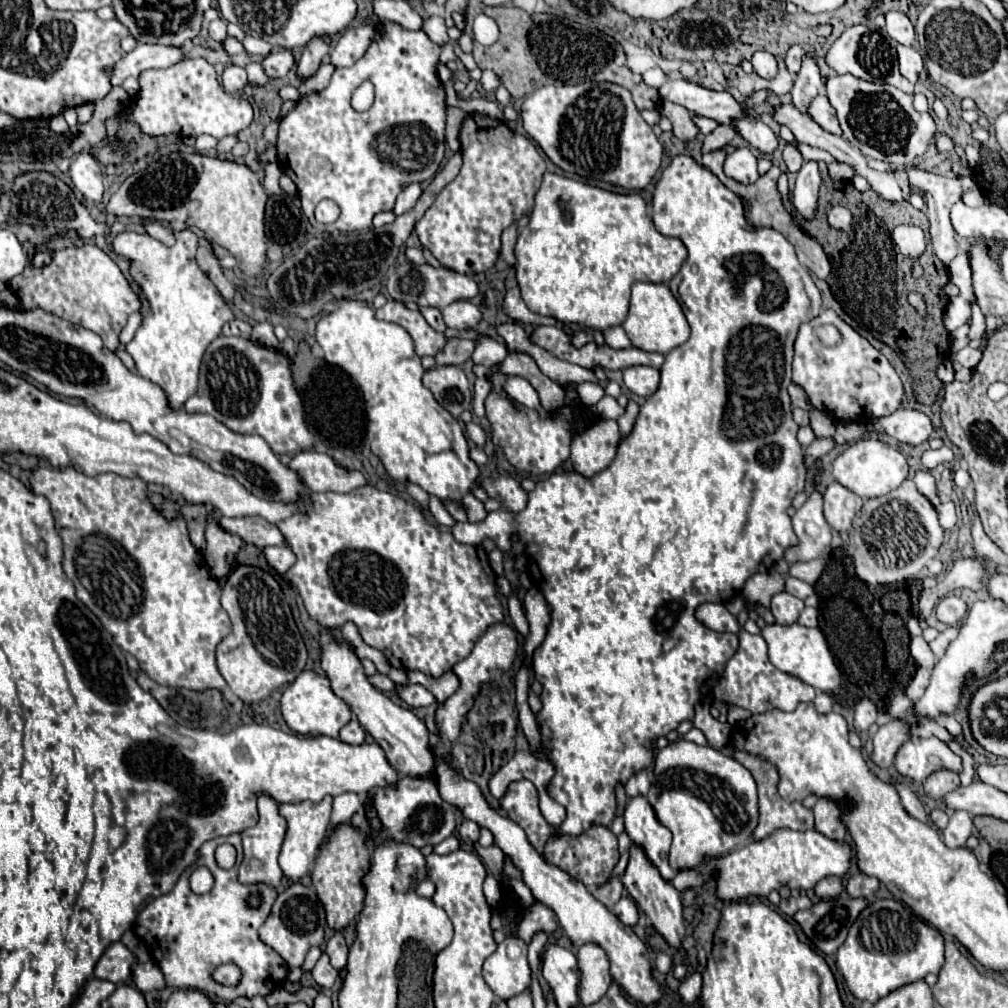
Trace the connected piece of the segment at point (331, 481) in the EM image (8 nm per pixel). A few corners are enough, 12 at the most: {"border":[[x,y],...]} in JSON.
{"border":[[298,452],[290,468],[310,492],[350,492],[366,484],[362,472],[332,456]]}

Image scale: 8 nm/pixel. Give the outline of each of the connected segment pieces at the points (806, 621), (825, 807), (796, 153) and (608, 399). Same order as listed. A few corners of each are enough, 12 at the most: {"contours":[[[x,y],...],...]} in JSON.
{"contours":[[[806,606],[798,622],[818,626],[818,610]],[[820,798],[814,806],[814,830],[842,842],[846,828],[834,800]],[[796,140],[784,146],[784,162],[794,174],[802,168],[804,158]],[[604,396],[598,402],[600,416],[620,418],[626,412],[616,398]]]}

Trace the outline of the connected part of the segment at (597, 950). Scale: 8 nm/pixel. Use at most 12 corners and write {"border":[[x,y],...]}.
{"border":[[578,948],[580,1002],[592,1006],[612,982],[604,950]]}

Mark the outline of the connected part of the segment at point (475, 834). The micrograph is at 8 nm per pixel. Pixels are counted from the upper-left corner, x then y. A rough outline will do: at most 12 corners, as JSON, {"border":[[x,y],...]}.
{"border":[[464,820],[458,834],[468,848],[480,838],[480,826]]}

